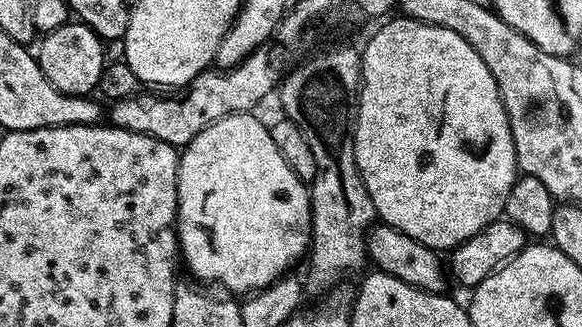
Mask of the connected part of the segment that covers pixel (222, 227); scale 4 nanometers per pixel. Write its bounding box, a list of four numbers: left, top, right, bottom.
[176,113,310,292]

